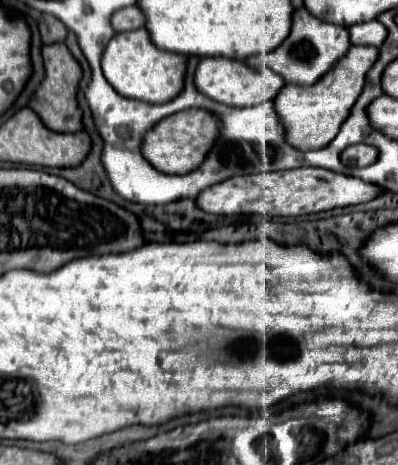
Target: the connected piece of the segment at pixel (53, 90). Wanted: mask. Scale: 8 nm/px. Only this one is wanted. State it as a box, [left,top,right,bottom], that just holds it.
[29,44,83,132]

